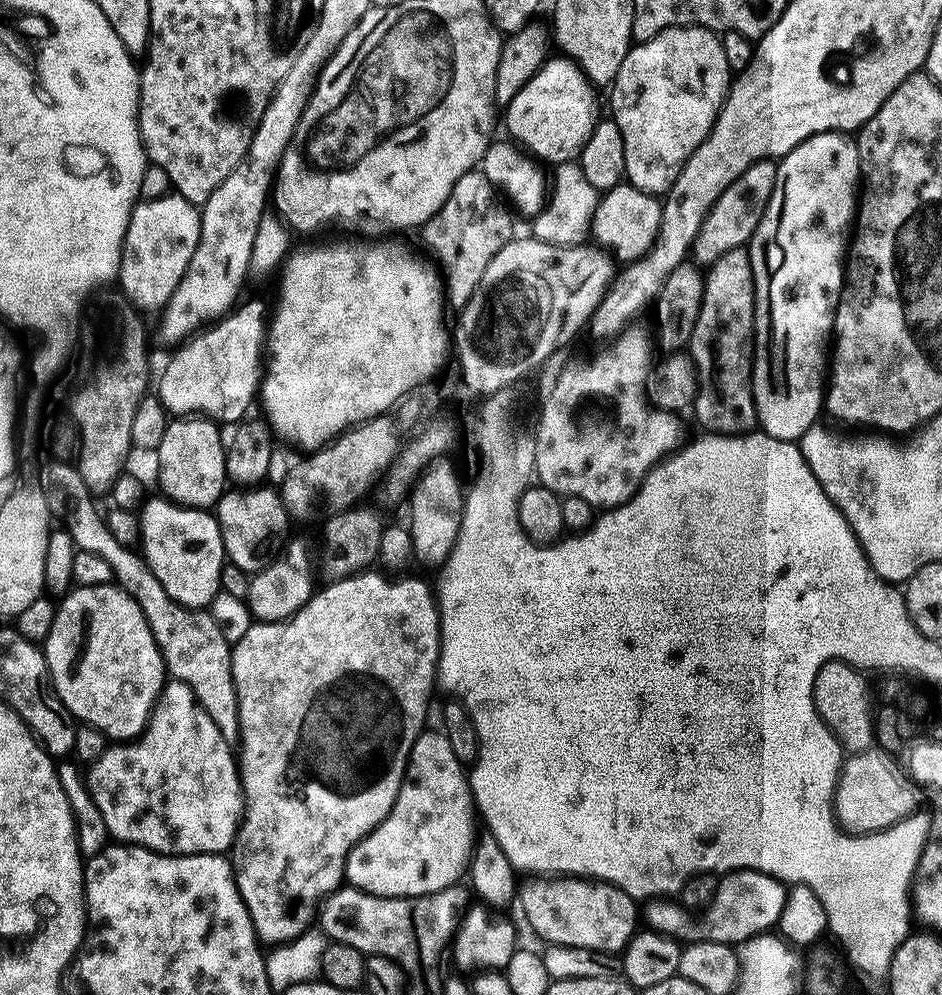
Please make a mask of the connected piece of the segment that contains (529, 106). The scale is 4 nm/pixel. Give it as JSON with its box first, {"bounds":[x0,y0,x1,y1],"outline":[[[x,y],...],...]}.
{"bounds":[506,58,596,166],"outline":[[[549,58],[540,72],[506,106],[508,112],[507,135],[521,142],[541,161],[549,160],[552,166],[576,160],[585,142],[596,126],[596,92],[589,75],[580,65],[569,58]]]}

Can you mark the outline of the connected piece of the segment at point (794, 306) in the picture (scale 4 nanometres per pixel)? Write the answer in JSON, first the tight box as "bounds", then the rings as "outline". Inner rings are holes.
{"bounds":[747,132,861,441],"outline":[[[819,132],[806,138],[794,150],[790,150],[779,161],[776,169],[774,194],[760,219],[760,225],[747,245],[748,257],[752,263],[754,286],[756,287],[756,331],[754,333],[754,359],[752,361],[752,397],[756,403],[756,418],[759,427],[768,436],[779,440],[799,441],[806,430],[821,419],[820,408],[826,404],[826,377],[830,372],[830,341],[834,336],[836,307],[840,305],[840,294],[844,290],[846,271],[846,249],[850,244],[850,229],[858,211],[858,185],[861,183],[860,155],[856,141],[851,135],[843,132]]]}

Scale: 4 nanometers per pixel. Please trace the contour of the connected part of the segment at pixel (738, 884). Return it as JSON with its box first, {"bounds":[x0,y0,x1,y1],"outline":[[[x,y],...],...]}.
{"bounds":[642,868,786,946],"outline":[[[741,868],[721,875],[719,879],[720,884],[707,901],[708,909],[705,910],[701,920],[695,920],[686,909],[679,908],[672,900],[652,898],[647,901],[649,904],[645,908],[643,905],[642,908],[643,919],[644,916],[648,919],[647,927],[651,931],[662,932],[673,938],[685,936],[683,939],[688,942],[713,940],[737,946],[751,936],[767,933],[779,925],[786,888],[776,877],[768,876],[765,872]]]}

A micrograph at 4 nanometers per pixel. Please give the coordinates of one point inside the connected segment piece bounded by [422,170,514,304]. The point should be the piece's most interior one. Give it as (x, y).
(474, 223)

